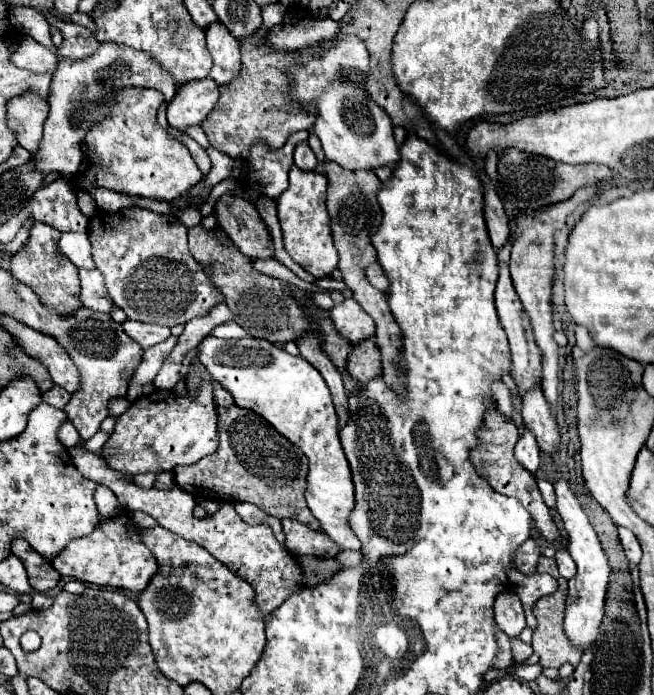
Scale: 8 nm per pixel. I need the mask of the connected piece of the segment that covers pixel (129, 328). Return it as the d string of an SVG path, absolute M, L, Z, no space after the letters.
M125 321L123 323L123 329L125 333L137 341L143 349L149 349L151 345L157 345L157 343L163 343L171 331L169 327L161 327L161 325L147 325L147 323L137 323L137 321Z

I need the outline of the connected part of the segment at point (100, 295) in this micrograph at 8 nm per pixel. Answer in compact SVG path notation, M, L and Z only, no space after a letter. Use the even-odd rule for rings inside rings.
M79 271L81 279L81 291L79 291L79 301L93 309L93 311L105 311L109 313L113 307L113 301L109 299L105 291L105 283L101 279L101 273L95 271Z

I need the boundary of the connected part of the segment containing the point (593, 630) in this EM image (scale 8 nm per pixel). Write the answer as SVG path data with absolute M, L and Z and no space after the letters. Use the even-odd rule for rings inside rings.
M559 475L559 479L553 483L553 489L557 493L557 511L563 519L567 533L569 533L567 551L577 565L577 575L573 579L569 579L569 595L567 595L567 609L565 609L565 633L577 647L587 649L599 635L599 625L603 619L605 593L607 593L607 583L611 577L611 567L607 563L607 555L603 553L597 533L595 533L593 525L589 523L585 509L579 505L575 493L571 491L569 481L563 475Z

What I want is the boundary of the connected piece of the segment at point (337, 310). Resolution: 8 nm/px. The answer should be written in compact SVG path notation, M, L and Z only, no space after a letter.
M345 299L341 305L335 305L329 311L329 317L337 329L337 333L351 343L359 343L361 339L369 339L375 333L373 319L363 311L363 307L353 299Z

